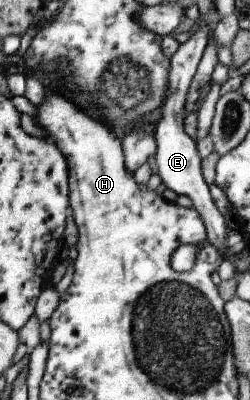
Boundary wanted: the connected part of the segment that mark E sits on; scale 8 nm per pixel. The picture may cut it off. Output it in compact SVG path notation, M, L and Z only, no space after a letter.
M199 20L195 22L198 30L194 32L185 42L179 44L176 52L170 57L165 101L160 106L160 118L156 124L154 137L156 140L155 162L156 172L160 176L162 183L169 192L177 196L187 196L191 200L192 207L203 221L208 241L220 252L225 250L224 238L227 228L223 223L223 215L215 208L208 186L203 181L201 170L199 169L199 158L196 144L183 129L183 118L186 103L186 96L191 79L195 74L202 52L206 47L207 28Z

